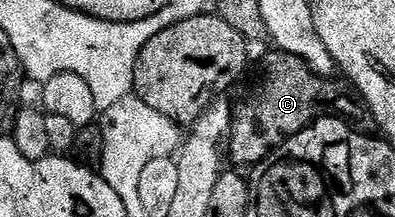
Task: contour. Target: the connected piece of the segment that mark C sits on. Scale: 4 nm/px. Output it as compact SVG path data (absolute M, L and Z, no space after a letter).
M271 50L263 64L263 72L267 75L263 93L256 100L234 109L231 135L225 141L230 163L232 160L235 164L248 166L260 164L266 156L276 152L282 144L289 142L289 138L308 128L324 113L347 118L355 108L354 95L335 96L330 79L319 76L309 65L288 52Z

